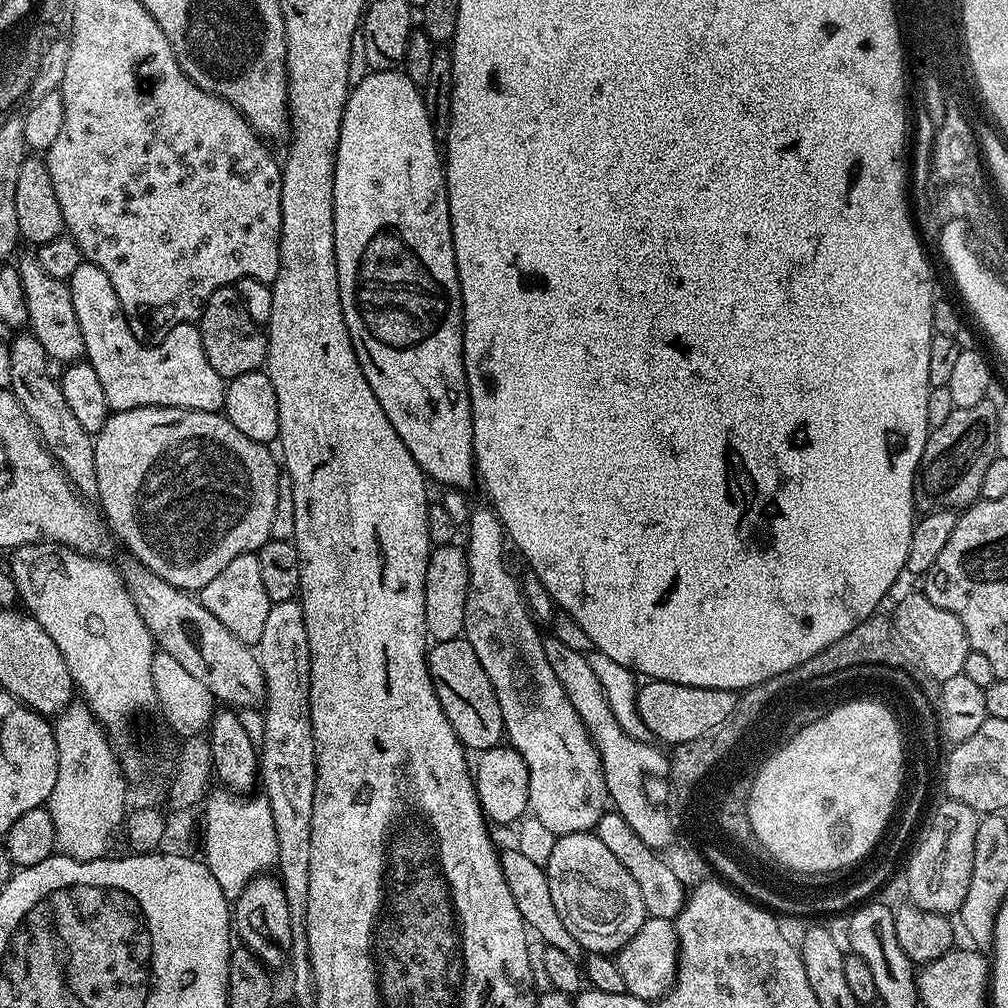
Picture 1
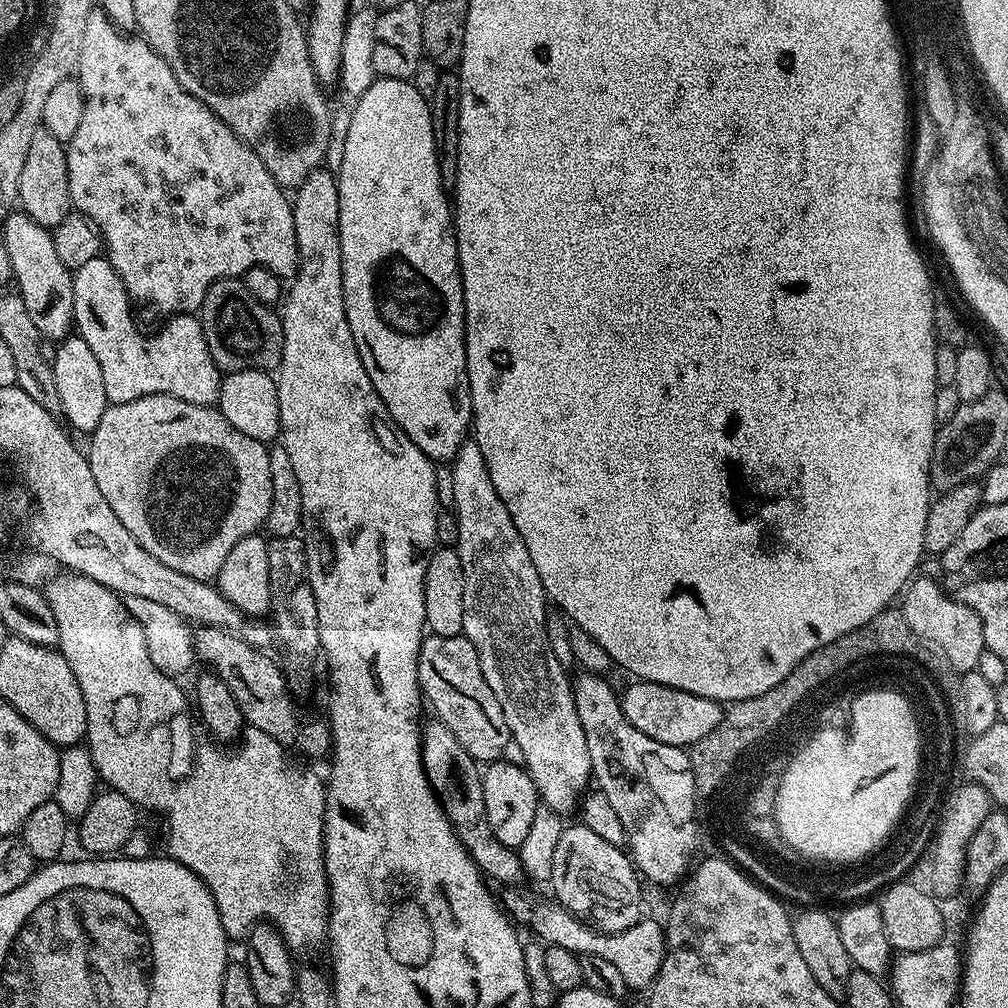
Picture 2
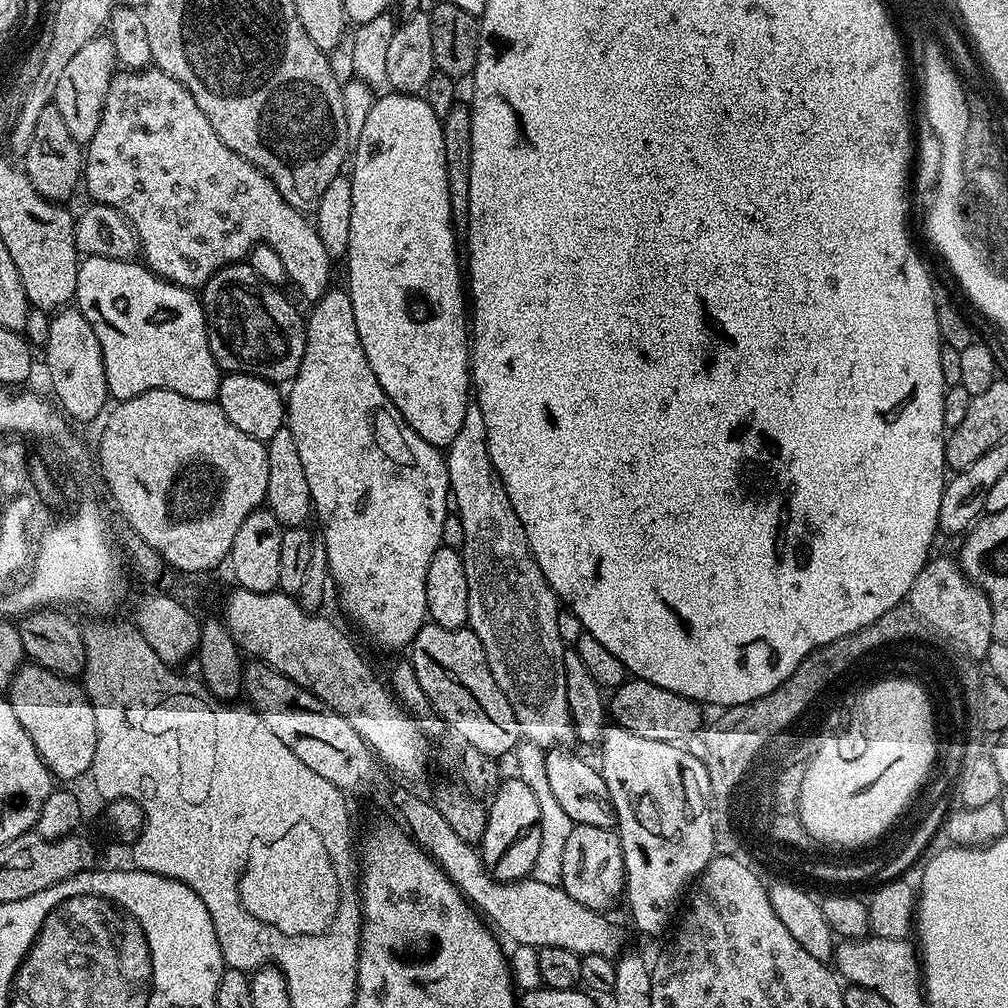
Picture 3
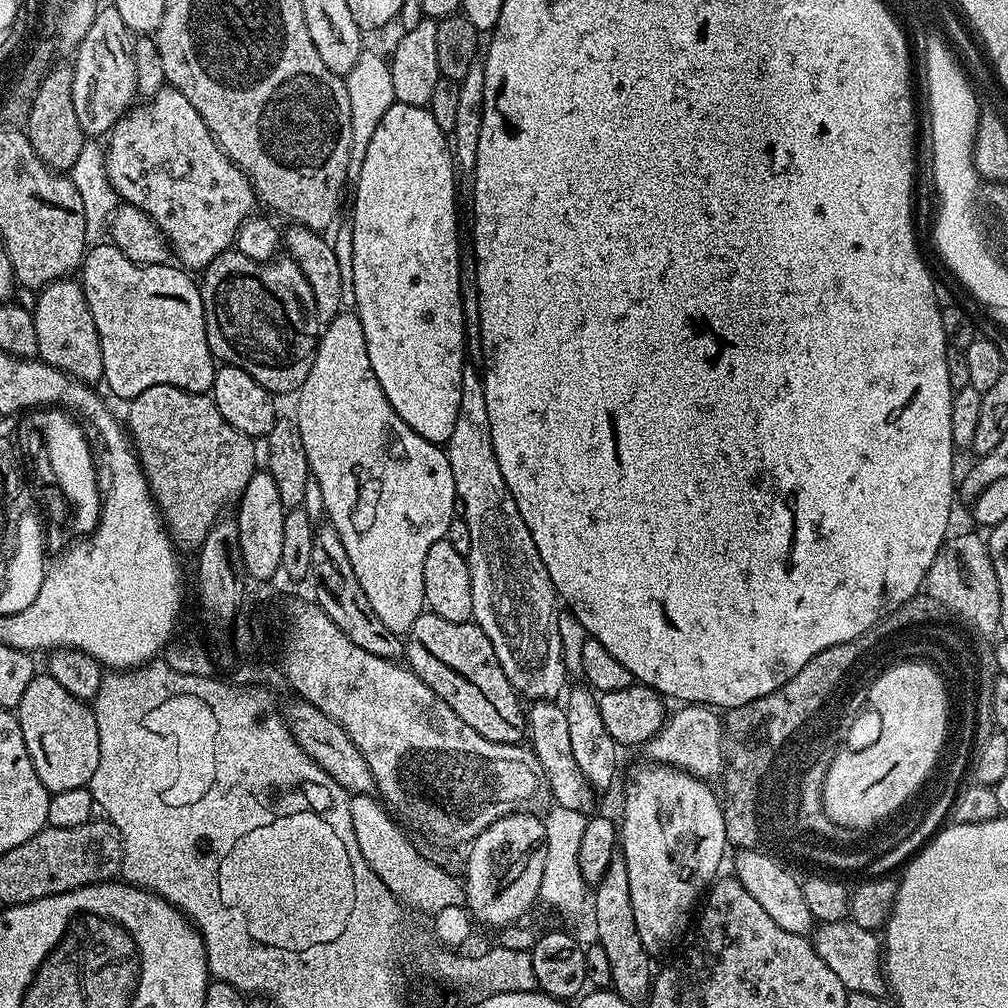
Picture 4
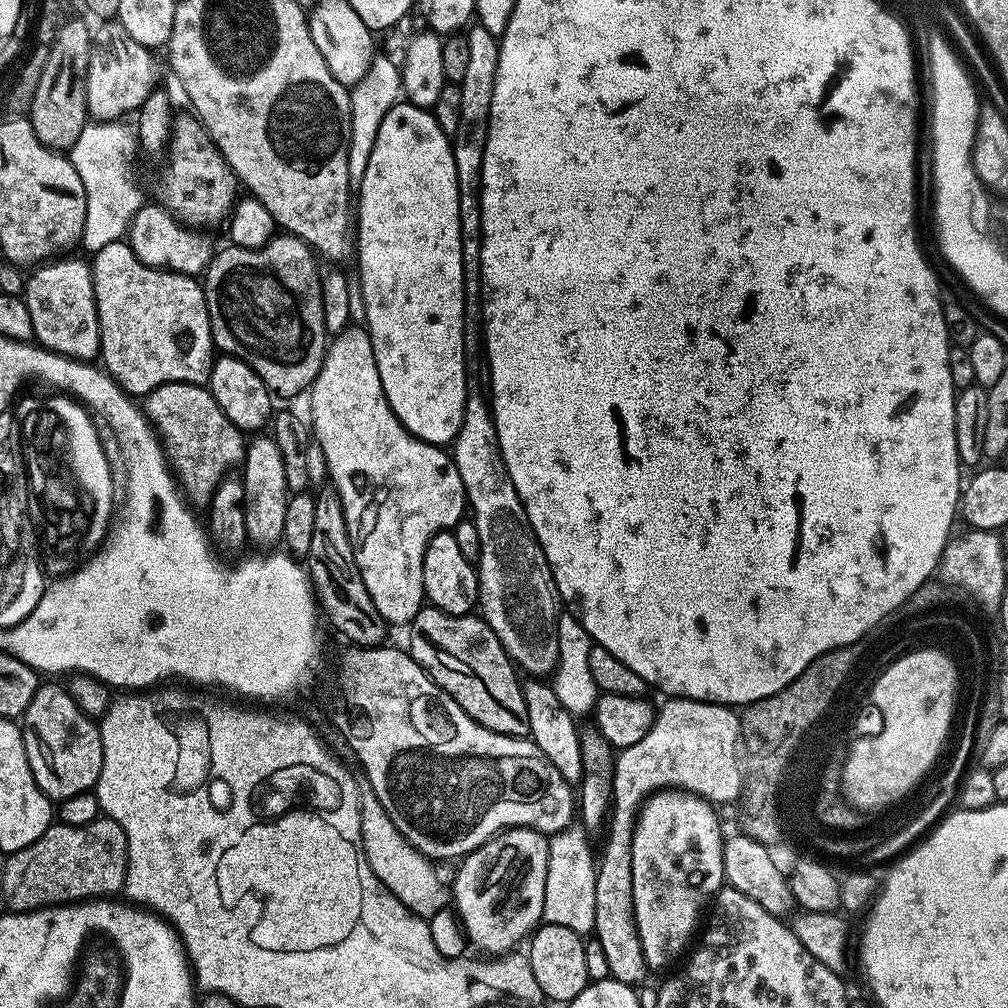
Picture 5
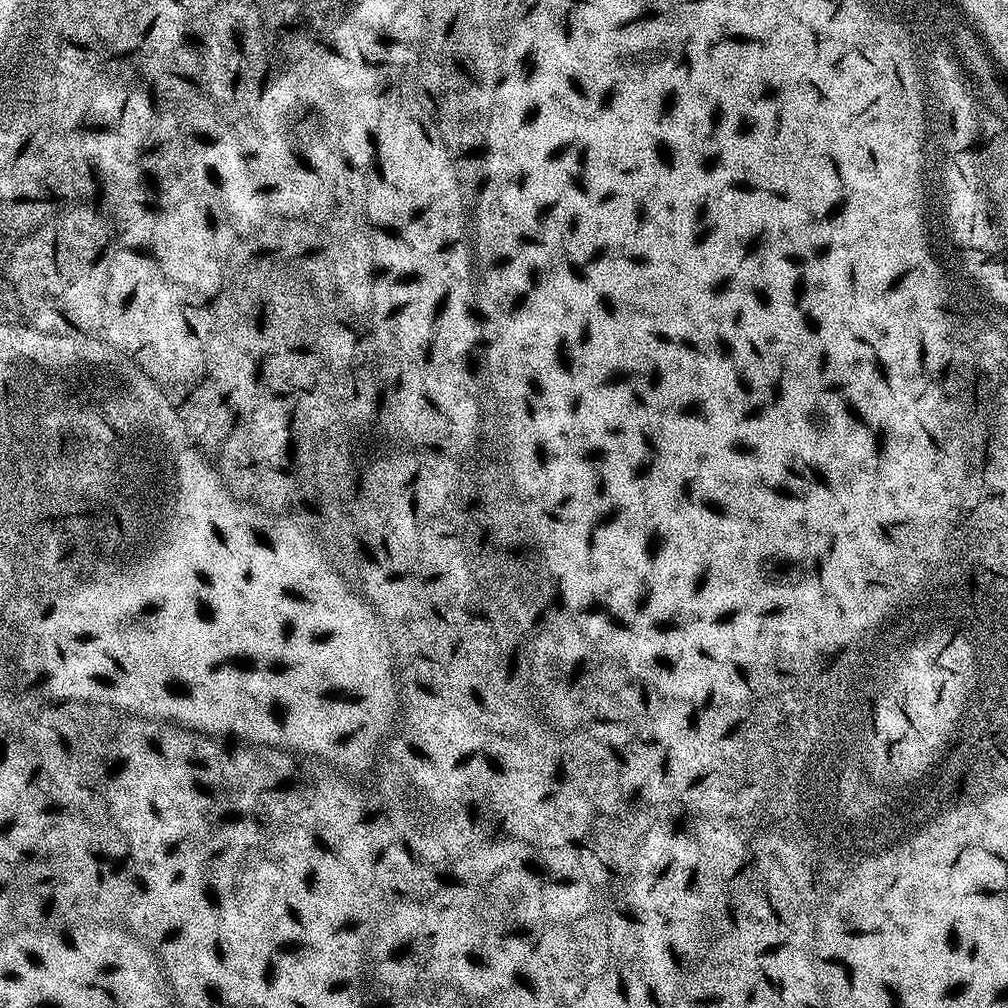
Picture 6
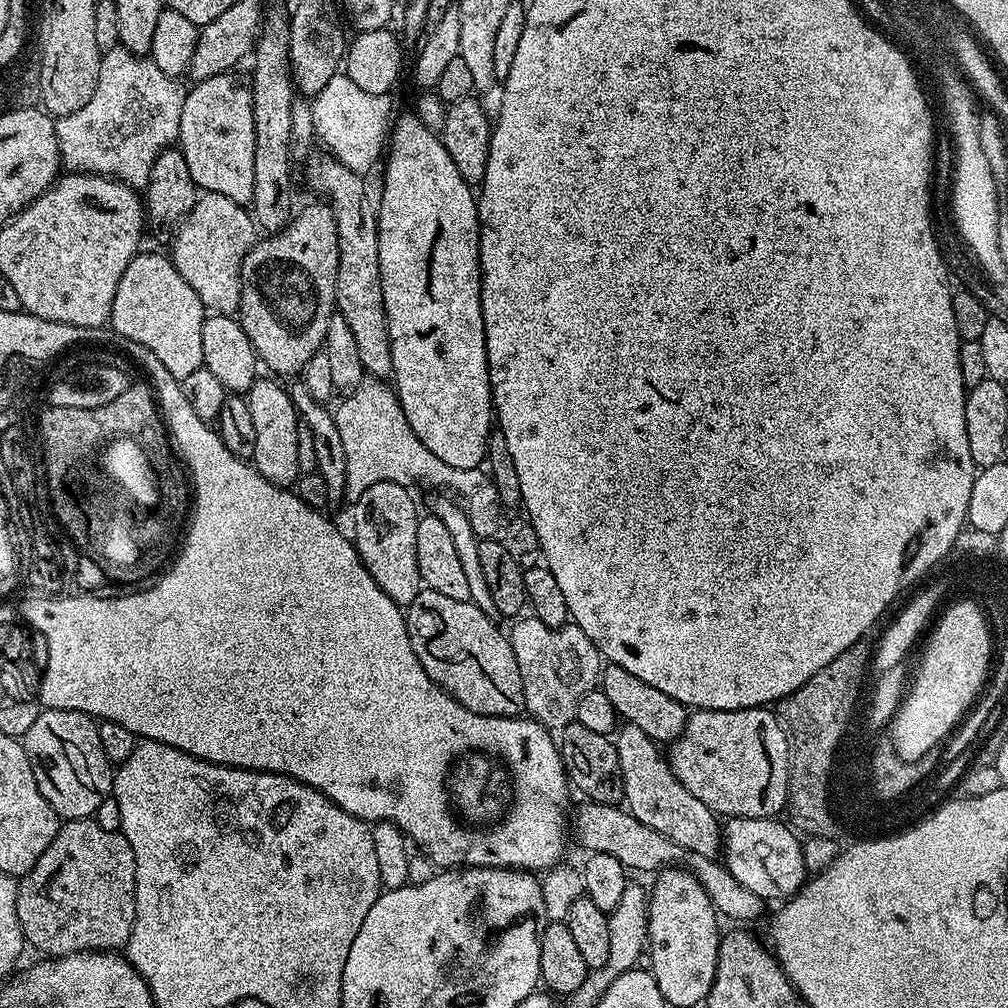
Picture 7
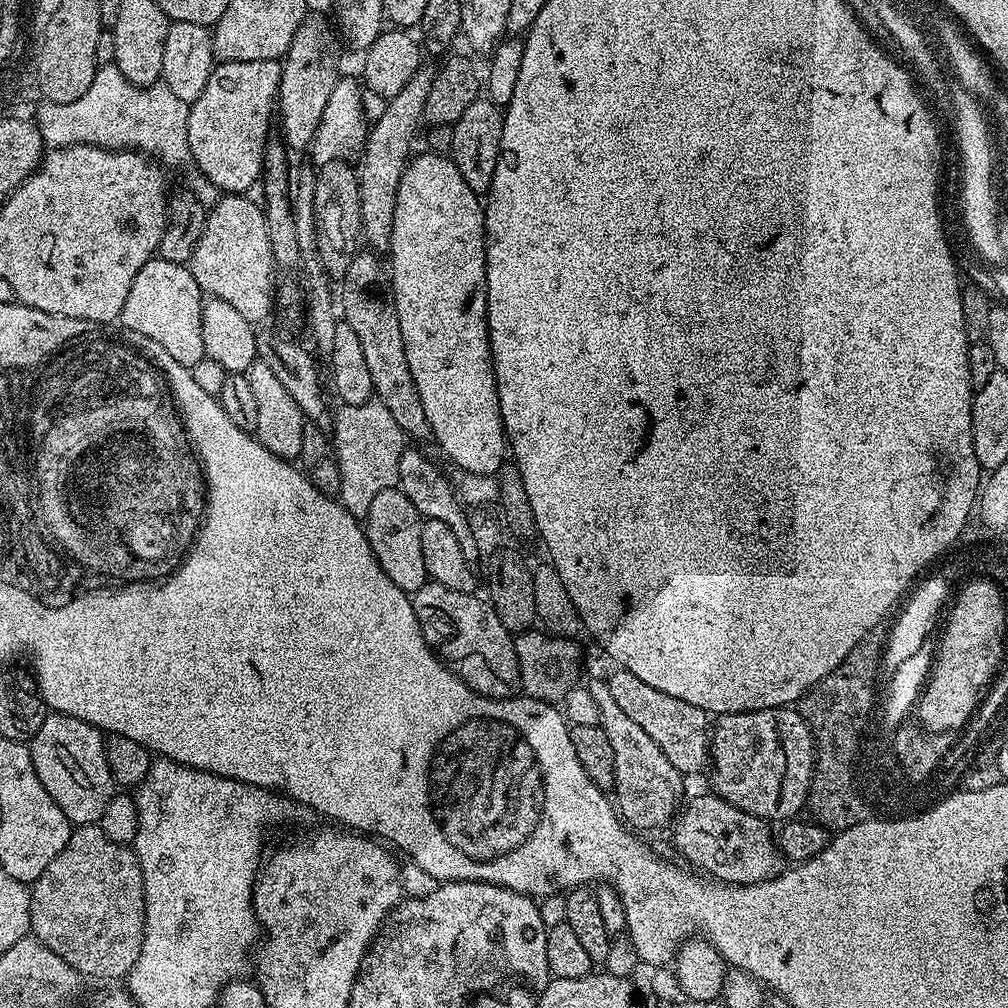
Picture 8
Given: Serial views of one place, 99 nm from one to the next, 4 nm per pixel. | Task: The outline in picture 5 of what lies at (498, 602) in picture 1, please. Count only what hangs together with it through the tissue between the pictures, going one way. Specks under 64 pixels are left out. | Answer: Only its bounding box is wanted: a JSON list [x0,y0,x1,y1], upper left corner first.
[450,394,562,677]

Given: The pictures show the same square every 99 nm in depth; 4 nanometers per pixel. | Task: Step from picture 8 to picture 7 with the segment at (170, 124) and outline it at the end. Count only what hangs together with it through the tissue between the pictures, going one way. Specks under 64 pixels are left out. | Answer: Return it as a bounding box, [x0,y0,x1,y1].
[56,47,185,190]

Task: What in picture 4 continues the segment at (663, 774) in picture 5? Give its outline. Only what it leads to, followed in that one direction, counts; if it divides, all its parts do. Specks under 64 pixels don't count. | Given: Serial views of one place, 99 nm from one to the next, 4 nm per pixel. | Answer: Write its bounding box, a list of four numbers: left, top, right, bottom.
[590,704,726,1006]

